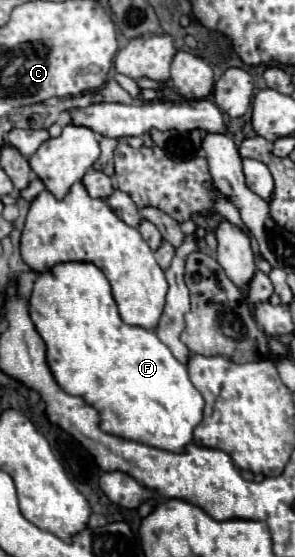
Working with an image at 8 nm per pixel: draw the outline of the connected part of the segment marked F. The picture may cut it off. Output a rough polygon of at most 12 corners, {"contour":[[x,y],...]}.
{"contour":[[97,266],[39,274],[29,316],[103,432],[185,452],[205,400]]}

